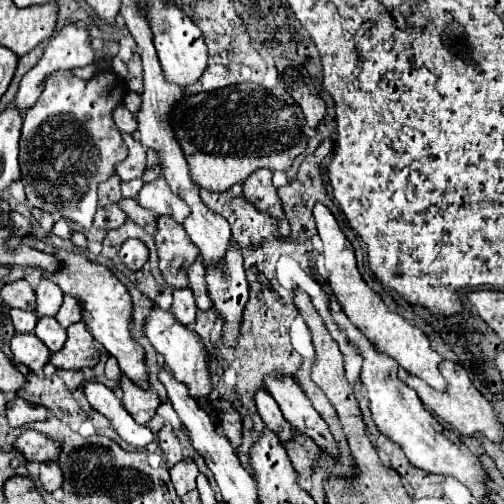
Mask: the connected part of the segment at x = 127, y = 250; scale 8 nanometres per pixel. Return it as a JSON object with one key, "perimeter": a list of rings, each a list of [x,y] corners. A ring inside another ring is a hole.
{"perimeter":[[[126,240],[122,244],[120,252],[118,252],[118,258],[122,260],[122,264],[128,270],[136,272],[136,270],[140,270],[146,264],[146,260],[148,260],[148,248],[140,240]]]}

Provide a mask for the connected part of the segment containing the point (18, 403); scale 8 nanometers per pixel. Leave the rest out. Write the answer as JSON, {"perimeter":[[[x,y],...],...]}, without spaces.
{"perimeter":[[[14,396],[14,398],[8,400],[6,418],[12,426],[22,426],[22,424],[28,424],[28,422],[46,420],[48,410],[44,406],[38,406],[38,404],[30,404],[30,402],[22,400],[20,396]]]}

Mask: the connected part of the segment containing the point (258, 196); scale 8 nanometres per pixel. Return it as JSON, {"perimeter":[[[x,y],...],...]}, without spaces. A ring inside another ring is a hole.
{"perimeter":[[[262,168],[262,170],[256,170],[250,178],[246,178],[242,182],[242,194],[248,202],[252,202],[260,212],[266,212],[274,218],[278,218],[280,222],[280,232],[284,236],[290,234],[290,226],[286,222],[286,216],[282,212],[282,206],[280,206],[280,198],[276,194],[276,188],[272,186],[272,172]]]}

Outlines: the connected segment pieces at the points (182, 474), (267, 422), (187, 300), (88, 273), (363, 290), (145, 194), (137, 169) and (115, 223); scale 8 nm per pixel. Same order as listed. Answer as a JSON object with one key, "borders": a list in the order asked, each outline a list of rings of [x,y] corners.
{"borders":[[[[186,458],[182,462],[178,462],[172,470],[170,470],[176,494],[182,498],[186,496],[190,490],[196,488],[196,476],[198,476],[198,468],[194,464],[192,458]]],[[[260,388],[254,396],[256,400],[256,410],[264,422],[264,426],[268,430],[272,430],[282,442],[290,440],[290,434],[292,434],[292,426],[282,418],[282,412],[278,410],[278,404],[274,402],[274,398],[268,394],[268,390]]],[[[182,288],[182,290],[174,290],[174,302],[172,302],[172,316],[184,324],[190,326],[196,320],[196,306],[194,306],[194,298],[190,294],[190,288]]],[[[8,238],[6,240],[6,248],[12,252],[16,250],[18,246],[30,246],[30,248],[36,248],[36,250],[42,250],[42,252],[50,252],[54,254],[58,260],[60,260],[60,268],[56,272],[46,272],[42,270],[42,276],[48,278],[50,282],[58,284],[62,288],[64,294],[68,296],[74,296],[80,300],[80,306],[82,306],[82,318],[84,318],[84,324],[88,328],[88,332],[94,336],[94,340],[98,340],[120,364],[120,370],[132,378],[134,382],[144,382],[146,380],[146,366],[144,366],[144,352],[142,348],[136,346],[134,338],[130,336],[130,310],[132,310],[132,300],[130,300],[130,294],[126,290],[126,286],[106,268],[106,266],[100,266],[100,264],[94,264],[90,262],[86,256],[78,256],[78,254],[72,254],[64,248],[54,248],[54,246],[48,246],[36,238]]],[[[316,202],[314,204],[314,218],[316,218],[318,234],[320,234],[322,244],[324,244],[324,252],[322,254],[324,254],[324,266],[326,266],[326,272],[328,272],[328,284],[330,284],[338,304],[346,312],[348,320],[356,328],[360,328],[370,340],[374,340],[378,350],[382,350],[384,354],[392,356],[406,372],[418,376],[420,380],[430,384],[434,390],[440,390],[440,392],[446,390],[446,380],[438,372],[438,362],[442,360],[442,356],[436,354],[430,348],[430,340],[426,338],[426,334],[420,328],[416,328],[414,324],[404,320],[400,314],[392,312],[382,302],[382,298],[364,282],[364,278],[360,276],[360,272],[356,268],[354,248],[348,242],[348,238],[344,236],[342,228],[338,226],[334,214],[322,202]]],[[[162,176],[150,184],[144,184],[144,188],[138,194],[138,204],[146,210],[152,210],[156,216],[162,216],[162,214],[170,216],[178,224],[182,224],[186,214],[190,212],[186,210],[186,204],[182,202],[182,198],[178,198],[176,194],[170,194],[170,188],[166,186]]],[[[122,134],[124,144],[128,146],[128,156],[116,164],[116,174],[122,180],[134,180],[140,178],[144,172],[144,162],[146,162],[146,150],[138,140],[134,140],[130,134]]],[[[114,174],[98,186],[98,212],[94,216],[94,226],[102,230],[120,228],[126,222],[126,214],[118,208],[120,194],[120,178]]]]}

